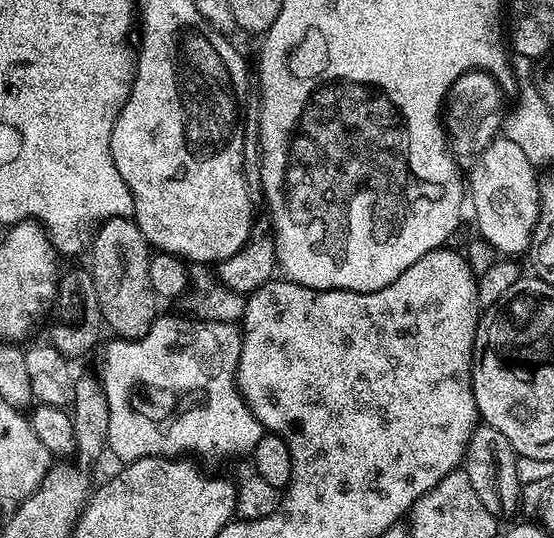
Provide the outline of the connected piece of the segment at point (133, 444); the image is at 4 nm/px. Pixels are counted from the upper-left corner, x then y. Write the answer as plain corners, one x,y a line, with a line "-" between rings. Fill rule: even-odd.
161,314
152,322
152,328
141,339
113,338
112,344
104,351
104,375
102,382
104,392
110,405
110,433
108,434
108,446
112,452
122,461
131,461
162,455
165,457
188,457
184,455
205,455
208,459
232,459
235,455
251,456
258,441
266,432
264,427
256,420
254,413
244,404
244,398
240,396
240,389
236,386
236,366
240,360
240,340
242,331
236,323
205,323
193,317
179,319
176,315

